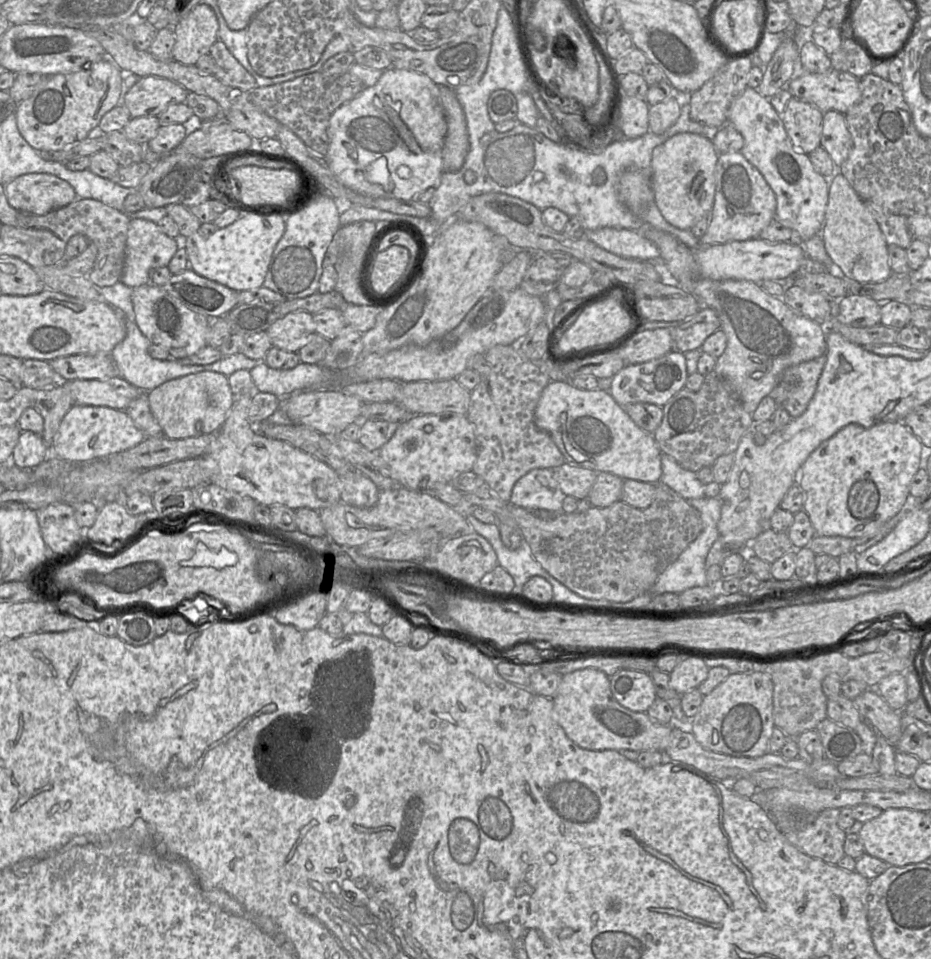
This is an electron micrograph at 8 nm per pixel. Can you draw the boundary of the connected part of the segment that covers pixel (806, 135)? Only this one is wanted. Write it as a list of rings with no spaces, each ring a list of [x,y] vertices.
[[[793,97],[788,101],[782,121],[793,145],[809,155],[821,146],[823,112],[812,104]]]

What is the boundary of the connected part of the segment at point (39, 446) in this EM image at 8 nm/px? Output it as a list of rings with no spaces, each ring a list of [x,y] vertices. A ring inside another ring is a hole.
[[[21,431],[10,463],[22,469],[33,469],[49,455],[50,446],[44,442],[41,435],[32,431]]]

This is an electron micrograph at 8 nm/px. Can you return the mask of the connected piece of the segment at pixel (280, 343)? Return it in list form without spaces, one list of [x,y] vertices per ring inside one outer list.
[[[306,311],[288,313],[276,320],[266,332],[272,346],[287,352],[298,352],[316,333],[313,315]]]

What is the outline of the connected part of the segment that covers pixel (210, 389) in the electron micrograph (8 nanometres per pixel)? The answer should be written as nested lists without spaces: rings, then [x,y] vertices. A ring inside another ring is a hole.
[[[202,371],[169,380],[148,392],[150,410],[169,439],[184,439],[216,433],[225,422],[234,403],[228,377]]]

